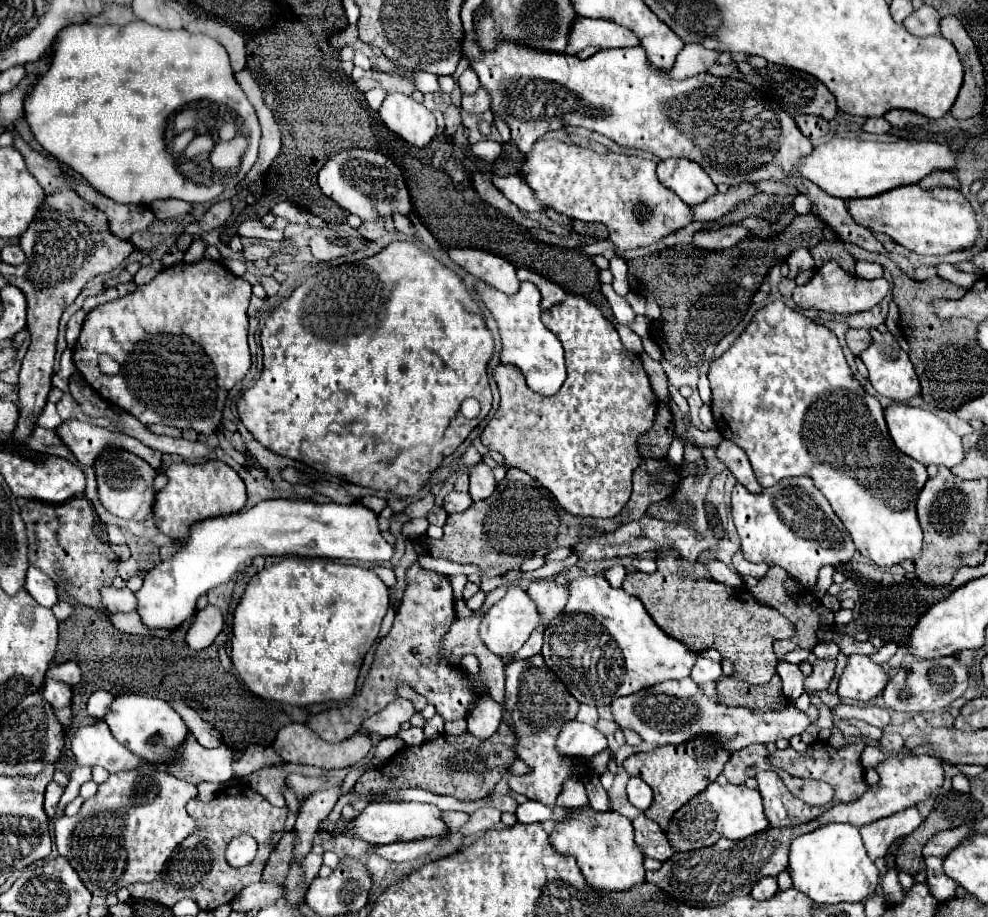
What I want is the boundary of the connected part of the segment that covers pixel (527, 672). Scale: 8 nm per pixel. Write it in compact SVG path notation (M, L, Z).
M537 653L529 659L511 661L505 665L505 679L507 679L507 693L505 703L511 711L511 717L517 727L519 745L515 747L517 757L525 761L533 771L521 777L511 777L511 789L517 793L527 795L527 799L539 801L547 807L555 807L555 799L561 791L561 785L571 775L583 775L585 765L581 759L561 757L555 749L555 739L561 725L569 719L575 719L579 703L577 699L565 689L563 683L557 681L553 671L545 665L543 655Z

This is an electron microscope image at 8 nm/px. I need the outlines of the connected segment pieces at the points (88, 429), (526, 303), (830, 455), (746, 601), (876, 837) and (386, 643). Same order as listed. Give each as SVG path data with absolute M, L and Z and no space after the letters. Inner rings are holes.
M77 419L63 421L55 429L55 433L69 447L69 451L75 455L75 459L81 465L93 465L97 453L101 453L105 447L123 447L143 457L153 469L161 467L161 451L155 451L129 435L117 435L111 433L109 429L95 427Z
M477 281L475 285L481 301L485 303L485 307L491 311L491 315L497 321L499 327L499 335L501 335L501 363L511 363L517 365L525 379L527 385L545 397L551 397L553 393L557 393L567 377L565 373L565 359L563 359L563 347L561 341L555 339L553 333L549 333L549 329L541 323L541 295L537 291L537 287L533 287L533 283L529 281L521 281L521 287L517 293L513 295L503 295L501 291L489 287L483 281Z
M773 301L773 303L767 303L763 309L759 309L753 317L753 321L747 325L747 329L735 339L735 343L721 355L717 357L713 363L711 363L711 369L709 369L709 381L711 381L711 391L713 391L713 403L711 403L711 411L713 411L713 417L715 417L715 425L717 425L717 431L737 443L749 457L751 465L753 465L753 471L755 471L755 477L759 481L761 487L773 487L773 483L777 483L779 479L783 477L795 477L795 475L809 475L817 489L827 497L827 501L831 503L835 515L841 519L841 523L845 525L845 529L851 533L851 539L857 547L857 551L871 559L877 567L891 567L891 565L897 565L901 563L903 559L917 559L919 553L921 553L921 545L923 545L923 531L921 531L921 525L917 521L917 515L915 515L915 499L917 499L917 493L921 491L921 487L925 485L925 481L929 479L927 477L927 471L925 471L925 465L907 457L905 453L901 453L893 439L889 437L889 431L887 431L887 425L885 425L885 417L883 417L883 407L881 403L869 395L861 383L853 377L845 357L843 357L843 351L841 351L841 345L835 337L833 331L829 331L827 327L803 317L801 313L793 311L791 307L787 307L783 301Z
M677 549L657 551L655 573L629 573L623 581L623 589L643 601L653 621L675 639L691 647L691 651L703 651L715 647L723 659L733 663L733 671L749 685L765 685L777 673L777 657L773 653L775 639L791 639L793 623L785 619L777 609L761 605L745 587L737 593L723 583L707 579L691 579L679 567L681 555Z
M909 807L901 813L895 813L885 819L877 819L877 821L861 827L861 837L863 837L869 857L873 861L883 857L895 839L907 837L917 825L921 825L921 821L923 819L919 815L917 807Z
M415 561L407 573L405 573L405 595L401 599L401 605L395 615L393 629L387 637L383 637L377 645L375 659L371 665L371 671L363 683L363 689L359 697L339 709L331 709L325 713L319 713L307 721L307 725L325 741L329 743L341 743L355 735L361 727L361 723L381 711L385 705L395 701L397 689L401 685L411 687L419 695L423 695L431 705L435 705L437 713L443 717L443 721L457 721L461 717L467 717L477 707L477 691L473 683L469 681L467 673L459 667L449 663L441 657L439 647L443 643L445 633L449 631L455 617L455 597L451 589L451 579L447 575L439 575L433 571L425 571ZM411 649L417 649L419 653L413 655Z

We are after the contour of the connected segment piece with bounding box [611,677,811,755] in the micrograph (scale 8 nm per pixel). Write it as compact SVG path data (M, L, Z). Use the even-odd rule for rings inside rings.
M685 677L685 679L679 679L679 681L663 681L659 685L653 685L649 689L643 689L643 691L637 691L633 695L627 695L627 697L615 697L611 701L611 713L613 713L613 719L615 723L619 725L619 729L631 729L635 733L639 733L639 737L643 741L647 741L649 745L653 747L663 747L663 745L683 745L687 741L693 741L695 737L713 737L725 751L729 751L731 755L753 745L753 743L775 743L779 739L791 739L793 735L801 735L805 731L805 727L809 727L809 719L803 711L795 709L793 705L787 705L785 709L781 711L749 711L747 707L727 707L727 705L721 705L717 703L715 699L709 699L705 697L701 691L699 691L699 685L691 679L691 677Z

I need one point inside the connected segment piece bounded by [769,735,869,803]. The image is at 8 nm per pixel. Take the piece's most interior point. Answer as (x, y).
(841, 768)

